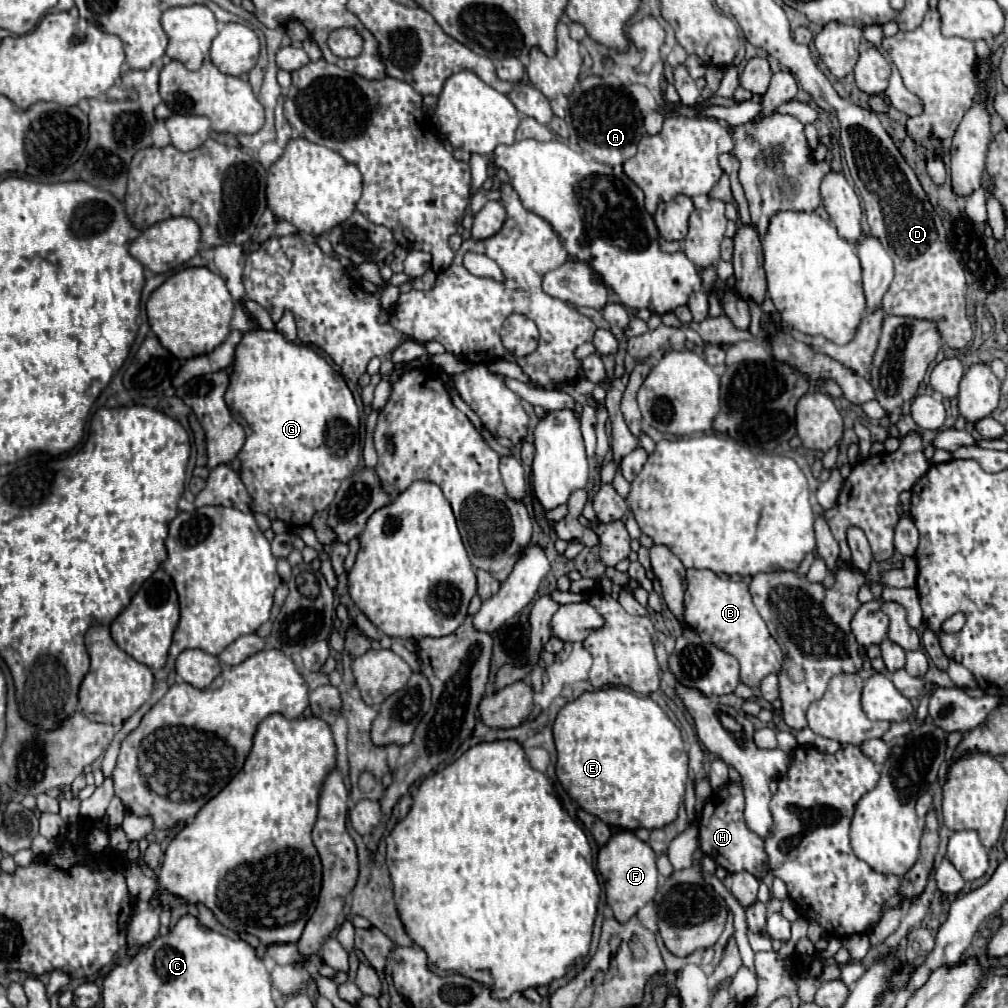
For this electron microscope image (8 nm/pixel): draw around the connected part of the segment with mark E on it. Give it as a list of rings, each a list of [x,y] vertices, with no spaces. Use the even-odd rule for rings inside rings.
[[[605,687],[583,693],[559,711],[553,725],[553,737],[557,747],[559,783],[583,811],[599,817],[611,827],[627,831],[637,831],[641,827],[649,831],[661,829],[675,821],[677,809],[685,799],[687,753],[681,731],[655,701],[623,687]]]

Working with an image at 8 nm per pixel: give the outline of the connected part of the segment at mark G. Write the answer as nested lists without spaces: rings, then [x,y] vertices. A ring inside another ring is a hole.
[[[257,327],[257,329],[251,329],[251,331],[243,333],[243,337],[241,337],[237,349],[235,349],[235,361],[233,361],[233,371],[229,375],[229,387],[227,387],[227,393],[225,393],[225,403],[231,409],[231,415],[235,417],[235,421],[239,421],[239,425],[243,425],[243,431],[245,431],[245,445],[239,451],[239,461],[241,461],[239,475],[241,475],[243,485],[249,489],[249,493],[253,497],[253,511],[267,515],[271,521],[279,519],[279,521],[283,521],[289,527],[309,525],[313,513],[323,511],[323,509],[329,507],[329,503],[333,501],[333,497],[335,497],[341,481],[347,479],[347,477],[351,477],[351,473],[355,471],[355,467],[359,465],[359,459],[361,459],[361,445],[359,445],[359,409],[355,401],[353,401],[353,393],[349,391],[349,387],[347,387],[345,379],[341,377],[341,373],[337,373],[309,345],[291,343],[277,329],[265,331],[265,329]]]

